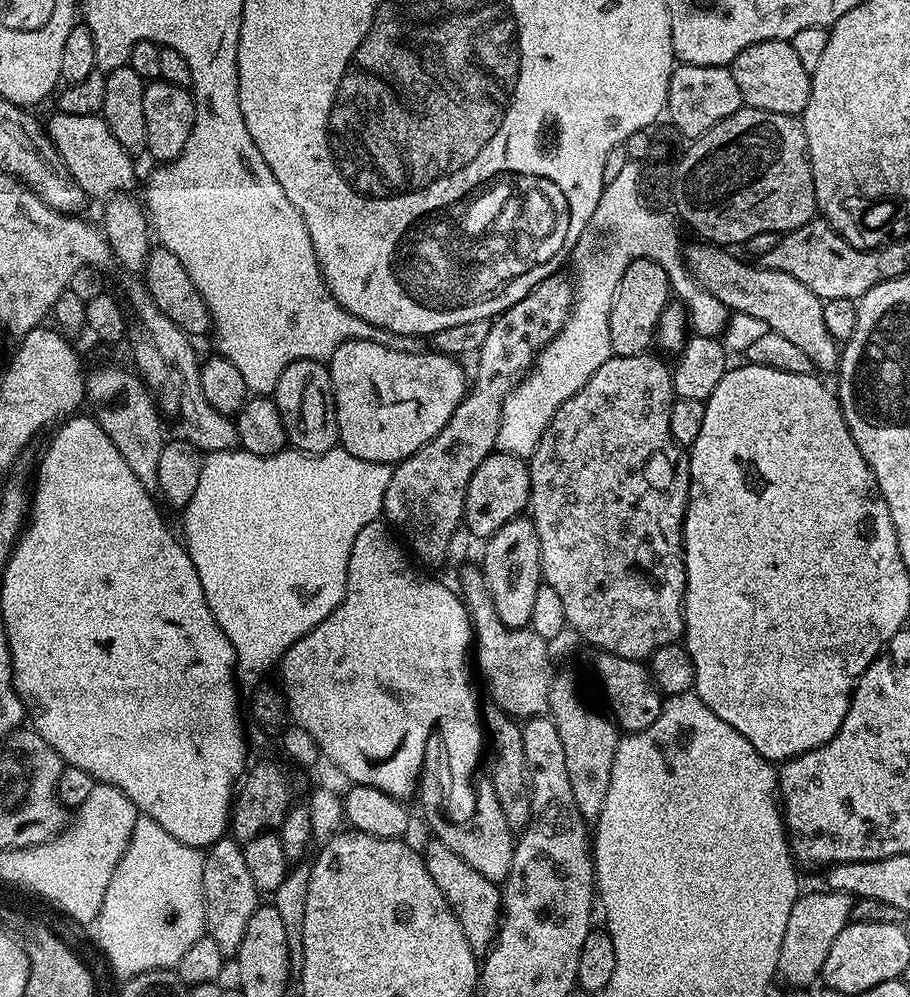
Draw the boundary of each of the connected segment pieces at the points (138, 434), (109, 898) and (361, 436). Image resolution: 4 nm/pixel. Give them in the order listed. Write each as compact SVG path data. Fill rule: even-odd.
M108 364L105 368L89 371L84 377L87 403L92 403L91 415L106 430L106 438L118 446L118 454L122 454L126 466L134 470L134 475L146 490L159 493L158 461L162 458L162 450L166 443L162 413L156 406L155 399L148 391L147 384L139 376L124 368L115 368Z
M139 817L129 845L110 878L110 886L106 886L106 898L102 898L102 910L94 922L94 940L96 936L109 966L120 978L159 968L175 969L182 954L186 954L186 950L206 934L202 886L204 858L205 853L201 849L178 842L174 834L166 834L166 830L162 830L162 826L150 817Z
M365 340L342 342L342 346L338 346L338 350L334 350L334 354L326 364L330 378L332 379L332 393L334 394L334 402L336 403L338 434L340 435L338 441L339 447L344 448L350 454L354 454L354 458L362 458L366 462L374 462L375 464L391 464L395 466L401 460L410 458L410 454L414 454L422 446L426 446L439 434L442 426L446 426L446 422L450 422L454 410L464 401L466 395L466 376L464 380L464 372L460 369L460 364L461 361L459 359L431 350L399 352L398 350L390 350L386 346L378 346L378 342L366 342Z

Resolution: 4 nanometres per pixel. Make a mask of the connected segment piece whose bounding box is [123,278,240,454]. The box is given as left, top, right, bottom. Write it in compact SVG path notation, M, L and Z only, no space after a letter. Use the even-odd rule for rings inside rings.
M128 278L128 281L126 281L124 284L124 296L123 296L123 299L126 301L126 304L127 304L126 299L128 299L129 305L127 304L127 307L130 309L130 312L131 312L130 307L132 307L132 312L134 315L136 315L137 322L140 323L142 327L144 327L144 328L141 328L143 335L148 336L150 338L150 342L154 342L154 347L160 353L162 353L162 358L166 358L166 362L170 362L170 366L174 366L174 374L178 374L178 386L182 390L182 406L180 407L178 416L179 416L179 419L181 418L184 419L185 428L184 428L183 435L186 437L187 440L189 440L189 442L193 444L193 446L195 446L195 448L199 448L201 453L204 453L204 454L211 454L213 452L233 451L233 449L235 449L237 445L239 445L240 443L240 439L238 438L238 430L236 429L235 423L233 423L233 421L229 419L229 417L223 416L222 414L218 414L218 410L214 410L214 406L210 406L210 402L206 402L206 394L202 394L202 378L200 377L201 361L199 359L196 360L196 348L194 345L192 345L192 344L195 344L193 337L187 336L187 334L184 331L182 331L182 329L178 327L174 322L170 322L170 318L166 318L166 314L162 314L162 309L158 307L158 302L154 302L154 298L152 297L152 295L148 293L148 288L144 284L143 279Z

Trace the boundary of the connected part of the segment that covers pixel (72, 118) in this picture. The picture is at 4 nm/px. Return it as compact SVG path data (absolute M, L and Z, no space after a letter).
M57 111L55 115L46 120L47 134L85 197L111 198L127 193L131 189L128 187L136 180L136 168L132 165L134 156L121 146L114 134L110 134L110 126L103 115L79 116L62 111Z

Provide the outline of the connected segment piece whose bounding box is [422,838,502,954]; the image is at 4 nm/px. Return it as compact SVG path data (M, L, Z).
M432 838L425 846L422 859L425 873L438 886L448 908L454 910L456 924L462 926L462 934L466 934L470 950L477 954L487 953L496 939L496 929L500 927L502 892L498 884L478 874L474 866L466 866L466 862L462 862L462 858L458 858L458 854L454 854L454 850L450 850L450 846L446 846L438 838Z

